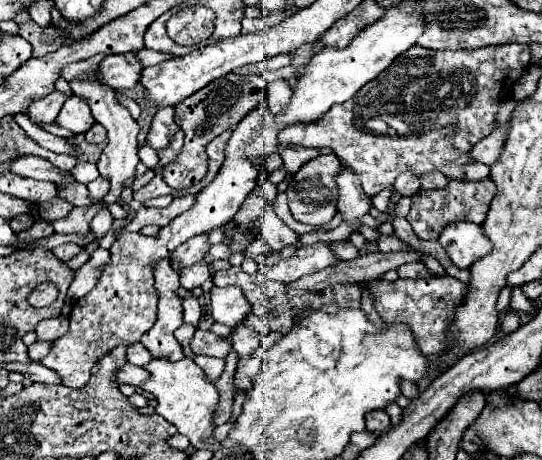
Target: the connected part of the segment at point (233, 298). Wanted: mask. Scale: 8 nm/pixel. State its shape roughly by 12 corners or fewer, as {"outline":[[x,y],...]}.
{"outline":[[213,287],[213,319],[227,327],[245,321],[251,305],[239,287]]}

